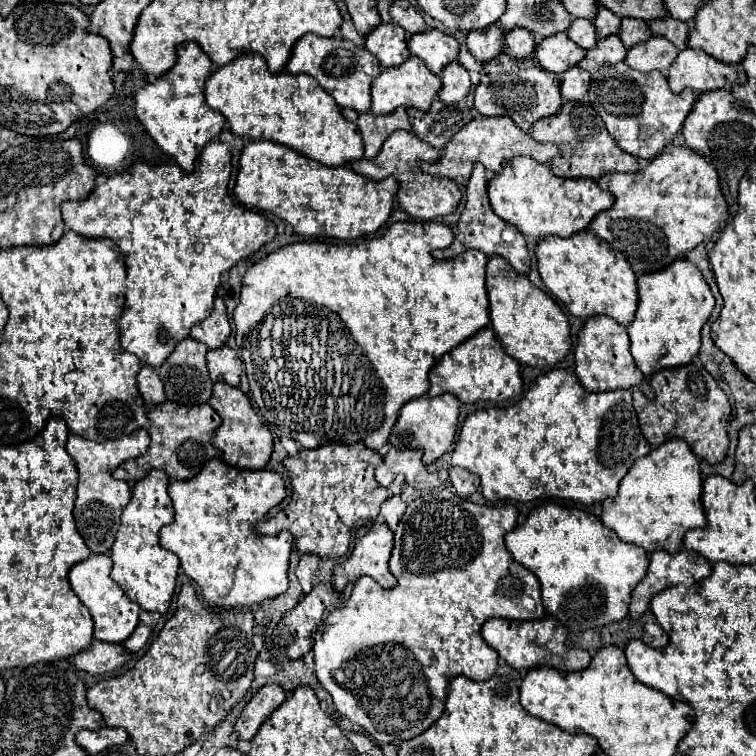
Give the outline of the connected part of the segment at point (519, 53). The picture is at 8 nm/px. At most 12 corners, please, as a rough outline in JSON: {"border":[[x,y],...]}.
{"border":[[530,30],[504,34],[502,52],[512,58],[528,58],[534,52]]}

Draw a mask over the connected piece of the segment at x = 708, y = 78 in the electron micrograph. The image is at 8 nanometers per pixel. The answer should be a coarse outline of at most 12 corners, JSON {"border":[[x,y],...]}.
{"border":[[680,50],[668,74],[674,94],[744,82],[742,64]]}

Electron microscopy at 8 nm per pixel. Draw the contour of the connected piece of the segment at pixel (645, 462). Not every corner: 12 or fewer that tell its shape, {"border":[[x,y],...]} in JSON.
{"border":[[672,438],[632,464],[600,520],[676,554],[706,524],[700,462]]}

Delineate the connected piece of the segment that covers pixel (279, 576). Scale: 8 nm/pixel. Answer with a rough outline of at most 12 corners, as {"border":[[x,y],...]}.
{"border":[[212,458],[174,480],[178,554],[206,602],[288,590],[294,538],[256,524],[286,498],[272,470]]}

